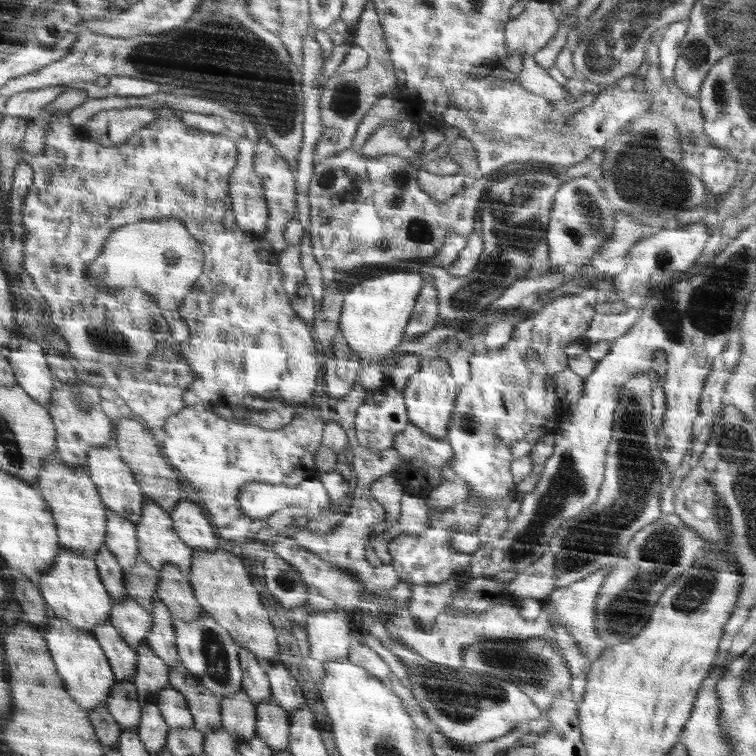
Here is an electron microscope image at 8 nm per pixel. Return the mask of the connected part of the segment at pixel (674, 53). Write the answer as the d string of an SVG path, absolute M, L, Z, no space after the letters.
M681 19L680 22L673 22L670 26L666 26L658 40L660 69L667 82L673 78L675 64L680 56L680 46L687 33L687 23L686 20Z

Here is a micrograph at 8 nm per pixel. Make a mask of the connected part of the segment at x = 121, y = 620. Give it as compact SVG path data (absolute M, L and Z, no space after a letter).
M129 596L123 601L115 599L112 607L111 621L124 635L124 638L128 641L129 647L136 650L140 645L149 646L146 638L148 631L151 629L153 620L151 614L147 610L144 610L134 599L131 599Z

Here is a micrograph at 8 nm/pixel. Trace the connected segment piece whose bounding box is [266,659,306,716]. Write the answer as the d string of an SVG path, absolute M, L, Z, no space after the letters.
M277 659L266 666L271 694L288 716L304 704L305 699L298 681L290 674L290 666Z

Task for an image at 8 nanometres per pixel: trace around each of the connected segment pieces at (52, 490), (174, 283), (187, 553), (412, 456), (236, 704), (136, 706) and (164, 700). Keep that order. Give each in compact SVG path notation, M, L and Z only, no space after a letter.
M56 453L47 458L38 485L55 514L56 523L59 524L63 548L97 560L99 550L106 545L108 538L108 513L107 503L103 501L93 474L89 469L75 469L67 464L60 453Z
M142 220L122 226L111 236L107 249L96 258L88 272L91 278L101 280L111 288L138 286L147 294L156 294L156 302L160 302L160 308L166 310L176 310L182 306L186 294L192 290L202 272L204 256L200 244L188 234L179 220Z
M146 498L143 506L143 514L140 522L135 525L135 531L138 541L138 550L141 560L146 561L152 568L155 568L158 572L166 568L167 564L179 567L184 574L187 574L193 564L194 549L188 546L176 534L174 529L174 520L171 515L159 505Z
M409 421L406 428L396 435L394 450L409 466L445 466L453 459L454 451L445 439L433 438L425 430Z
M242 688L220 701L222 727L236 742L250 742L257 735L256 707Z
M118 680L111 700L107 703L123 730L137 732L140 726L141 704L138 702L137 688L133 682Z
M166 685L157 694L157 705L169 728L192 728L193 717L187 700L172 685Z

